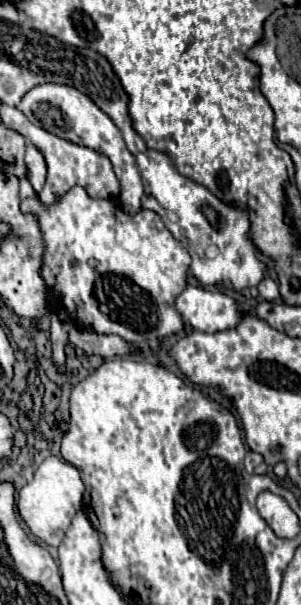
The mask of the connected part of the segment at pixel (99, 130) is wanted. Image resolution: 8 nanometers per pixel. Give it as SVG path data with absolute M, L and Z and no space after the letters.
M43 83L33 87L31 91L27 91L21 99L21 103L17 105L17 109L21 113L25 113L25 117L43 127L45 131L69 139L77 145L85 145L91 147L103 155L107 155L113 163L113 171L119 179L121 192L119 202L121 209L125 213L137 213L142 208L141 198L143 197L143 181L139 177L137 165L135 165L135 157L127 151L125 141L117 129L117 125L111 121L111 117L107 113L103 113L85 93L77 91L71 85L57 85L57 83Z

